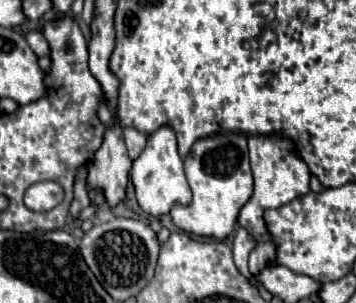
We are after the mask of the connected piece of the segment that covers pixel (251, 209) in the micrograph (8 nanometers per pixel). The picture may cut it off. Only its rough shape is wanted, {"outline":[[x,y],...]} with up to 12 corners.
{"outline":[[249,136],[255,180],[239,212],[267,242],[265,210],[309,194],[309,168],[281,136]]}

